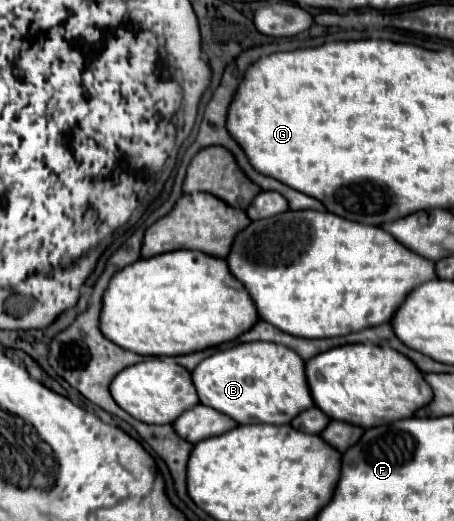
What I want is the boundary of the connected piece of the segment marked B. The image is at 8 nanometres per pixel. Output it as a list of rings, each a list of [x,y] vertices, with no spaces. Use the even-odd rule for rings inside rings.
[[[247,342],[205,358],[193,370],[193,382],[201,404],[231,416],[237,424],[289,424],[299,412],[313,406],[311,392],[307,392],[307,376],[303,376],[303,364],[305,360],[283,344]]]

